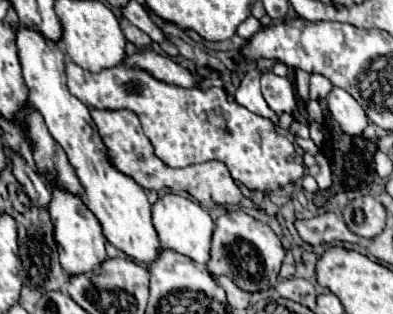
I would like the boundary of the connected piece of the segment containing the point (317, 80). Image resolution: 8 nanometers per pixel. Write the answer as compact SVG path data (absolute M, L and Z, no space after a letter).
M311 74L311 100L317 100L317 102L325 100L327 94L331 92L331 88L333 88L333 84L325 76Z

